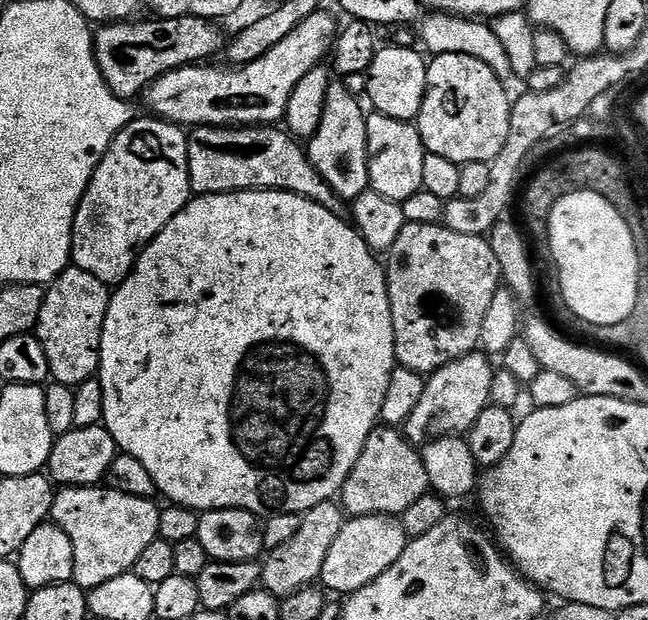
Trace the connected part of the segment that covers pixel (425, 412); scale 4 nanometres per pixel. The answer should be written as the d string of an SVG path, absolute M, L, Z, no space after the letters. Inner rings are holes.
M477 350L468 356L459 356L457 360L441 363L432 378L427 379L424 394L412 411L411 423L425 424L432 438L451 437L466 433L467 428L475 429L485 415L483 412L492 404L492 387L497 374L497 369L492 368L483 355L487 356Z

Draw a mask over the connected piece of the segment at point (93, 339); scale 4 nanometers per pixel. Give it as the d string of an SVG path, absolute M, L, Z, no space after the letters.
M69 266L47 289L38 325L38 335L50 353L50 372L55 383L69 386L79 386L97 375L101 341L113 299L110 288L94 273L76 267Z

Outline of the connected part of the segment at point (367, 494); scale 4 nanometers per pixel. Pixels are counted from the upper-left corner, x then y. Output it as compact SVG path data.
M380 426L370 438L350 478L342 489L342 504L352 516L373 516L375 512L402 514L418 498L429 495L430 485L424 457L396 426Z

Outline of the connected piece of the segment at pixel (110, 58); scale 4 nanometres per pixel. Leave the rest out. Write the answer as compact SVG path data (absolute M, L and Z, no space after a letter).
M177 16L123 22L108 22L95 33L96 60L100 63L112 93L121 98L133 98L151 88L158 78L176 68L186 68L208 62L215 52L225 51L224 32L216 20L201 16Z

